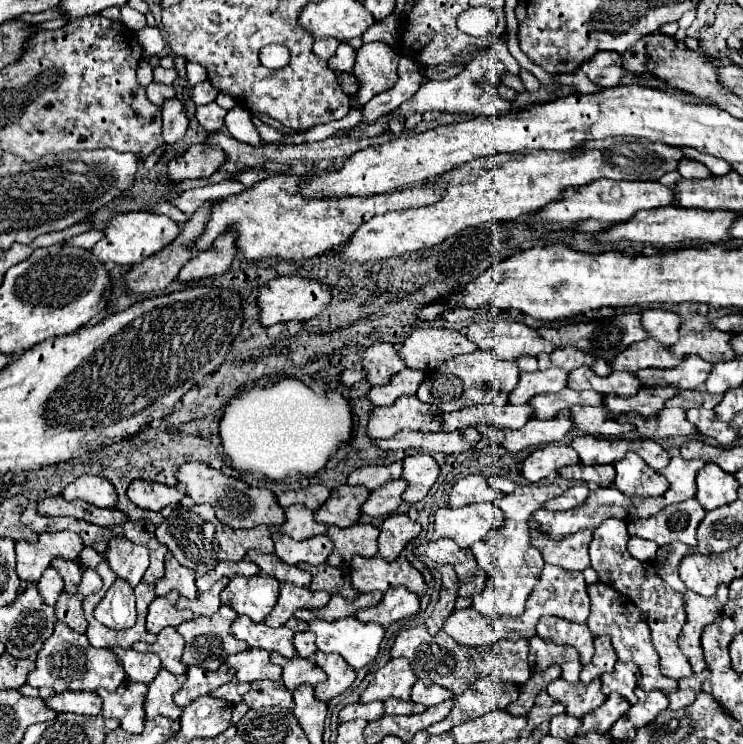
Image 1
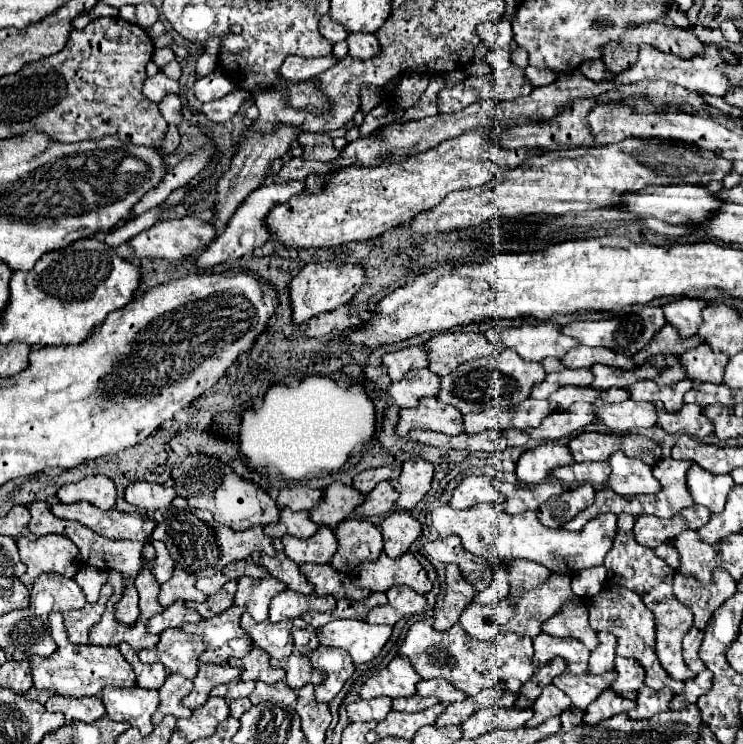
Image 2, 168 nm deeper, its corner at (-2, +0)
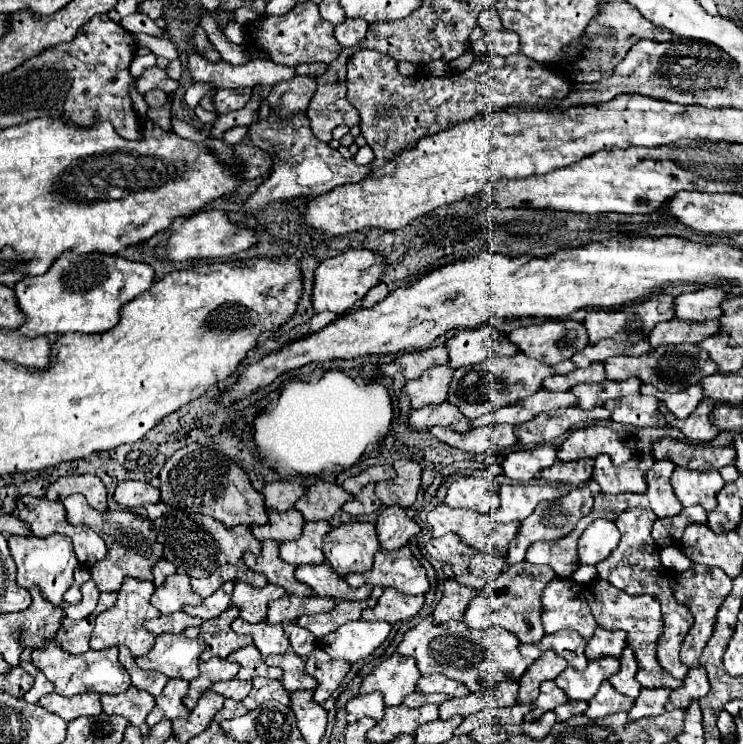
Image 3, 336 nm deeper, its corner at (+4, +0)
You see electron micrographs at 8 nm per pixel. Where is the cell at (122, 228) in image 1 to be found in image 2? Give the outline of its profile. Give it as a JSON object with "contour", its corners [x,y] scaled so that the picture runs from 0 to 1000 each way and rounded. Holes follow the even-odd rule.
{"contour":[[[246,292],[246,294],[214,297],[203,308],[179,319],[174,327],[176,327],[182,345],[219,345],[219,348],[241,351],[241,348],[249,348],[254,343],[265,343],[271,335],[279,335],[289,319],[292,316],[289,316],[289,308],[284,300],[271,297],[265,292]]]}

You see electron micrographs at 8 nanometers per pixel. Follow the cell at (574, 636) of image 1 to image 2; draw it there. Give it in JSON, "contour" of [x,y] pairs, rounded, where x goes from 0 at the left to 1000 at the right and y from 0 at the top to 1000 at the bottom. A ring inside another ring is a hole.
{"contour":[[[760,810],[750,827],[736,832],[731,837],[731,848],[744,856],[771,856],[787,864],[795,875],[803,870],[803,848],[795,845],[793,835],[793,819],[790,810]]]}

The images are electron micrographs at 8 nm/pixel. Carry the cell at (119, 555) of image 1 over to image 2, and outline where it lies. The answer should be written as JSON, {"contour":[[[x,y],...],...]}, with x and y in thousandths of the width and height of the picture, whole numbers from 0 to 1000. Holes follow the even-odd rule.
{"contour":[[[114,673],[74,676],[69,690],[79,698],[112,703],[114,708],[147,724],[184,724],[190,730],[203,730],[203,714],[209,711],[209,703],[198,692],[166,690],[157,684],[139,687]]]}

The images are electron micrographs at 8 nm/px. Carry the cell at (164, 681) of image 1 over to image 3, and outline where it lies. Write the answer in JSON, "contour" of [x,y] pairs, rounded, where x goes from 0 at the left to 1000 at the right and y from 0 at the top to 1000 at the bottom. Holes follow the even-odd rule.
{"contour":[[[225,915],[219,931],[214,937],[209,937],[209,950],[198,964],[198,974],[206,977],[209,972],[219,969],[219,966],[236,966],[236,964],[252,964],[252,953],[246,950],[244,940],[252,934],[252,915]]]}

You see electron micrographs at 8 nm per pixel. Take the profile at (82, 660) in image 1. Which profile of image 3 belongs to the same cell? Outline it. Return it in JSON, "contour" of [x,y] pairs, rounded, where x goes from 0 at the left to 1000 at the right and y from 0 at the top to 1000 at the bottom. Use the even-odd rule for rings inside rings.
{"contour":[[[63,862],[58,875],[44,875],[42,891],[71,918],[79,934],[104,934],[104,931],[166,931],[174,926],[176,913],[171,899],[157,886],[157,870],[117,875],[109,880],[96,880],[82,875],[82,870],[71,862]]]}

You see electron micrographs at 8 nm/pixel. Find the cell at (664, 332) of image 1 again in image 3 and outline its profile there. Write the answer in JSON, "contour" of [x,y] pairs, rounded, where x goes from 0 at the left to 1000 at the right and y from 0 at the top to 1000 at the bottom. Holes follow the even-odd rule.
{"contour":[[[946,386],[933,394],[919,394],[908,399],[908,426],[930,434],[949,434],[970,423],[968,407],[976,402],[973,388]]]}

